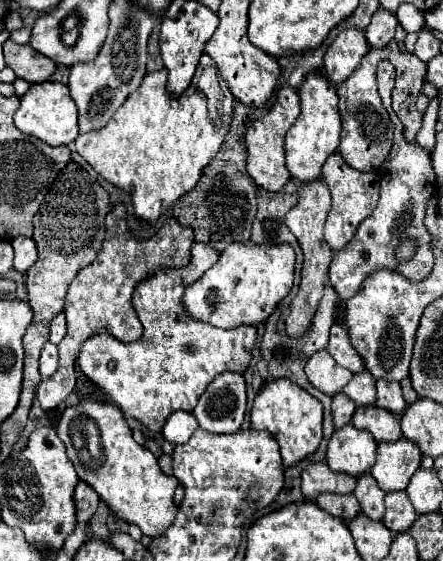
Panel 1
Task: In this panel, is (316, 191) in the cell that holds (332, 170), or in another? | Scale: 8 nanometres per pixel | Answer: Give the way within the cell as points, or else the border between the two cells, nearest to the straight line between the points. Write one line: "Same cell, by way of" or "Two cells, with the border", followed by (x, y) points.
Two cells, with the border (322, 178), (327, 182), (332, 199), (331, 210), (324, 226), (324, 238), (334, 252)

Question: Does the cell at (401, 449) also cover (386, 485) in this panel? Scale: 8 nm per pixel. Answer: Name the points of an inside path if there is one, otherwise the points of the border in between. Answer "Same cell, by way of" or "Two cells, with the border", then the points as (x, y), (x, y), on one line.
Same cell, by way of (389, 467)

